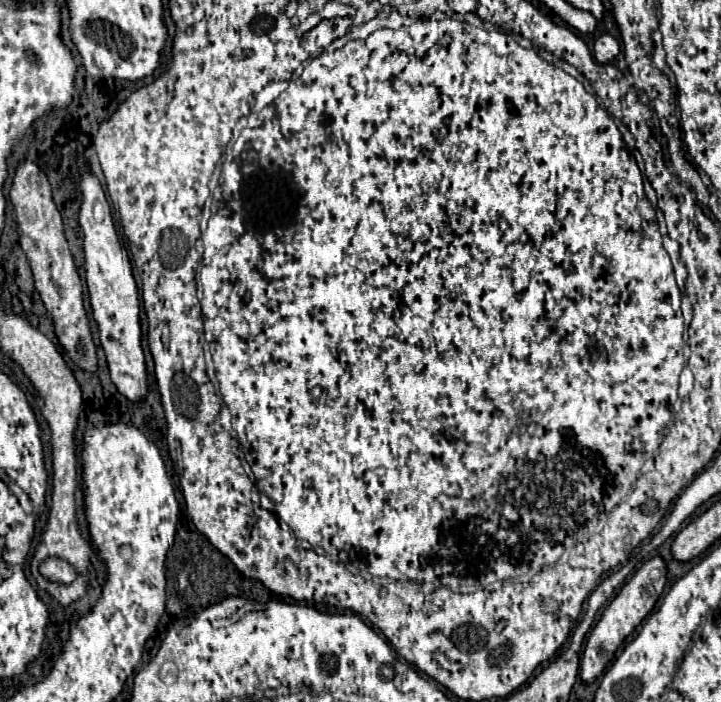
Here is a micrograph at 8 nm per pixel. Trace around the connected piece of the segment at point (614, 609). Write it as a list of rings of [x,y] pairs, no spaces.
[[[653,556],[651,560],[647,560],[625,582],[625,586],[619,590],[619,594],[613,598],[613,602],[601,614],[597,626],[593,628],[593,632],[591,632],[589,640],[587,640],[583,660],[581,660],[581,678],[583,678],[583,682],[595,680],[603,672],[607,662],[615,656],[617,648],[625,642],[625,638],[632,634],[652,612],[655,602],[663,594],[665,582],[667,582],[667,564],[665,564],[665,560],[661,556]]]

